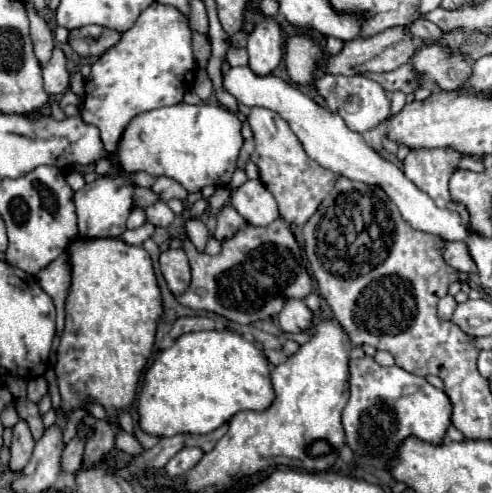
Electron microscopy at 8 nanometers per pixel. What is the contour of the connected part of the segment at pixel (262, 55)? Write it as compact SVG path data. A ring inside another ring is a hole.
M264 19L256 29L248 35L248 67L258 75L270 75L282 61L282 31L278 21Z

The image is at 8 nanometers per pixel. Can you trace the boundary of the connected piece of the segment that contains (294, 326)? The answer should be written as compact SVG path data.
M286 301L284 309L278 315L280 327L286 333L302 333L312 327L312 311L304 301Z

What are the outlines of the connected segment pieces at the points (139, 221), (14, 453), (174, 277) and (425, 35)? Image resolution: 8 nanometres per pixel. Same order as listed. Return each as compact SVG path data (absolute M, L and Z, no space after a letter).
M134 207L132 209L132 213L130 213L130 217L128 217L128 227L130 229L136 229L136 227L142 227L146 223L146 211L144 209L140 209L140 207Z
M18 421L14 427L14 439L12 439L12 447L10 447L10 469L14 473L20 473L26 463L30 461L34 449L34 439L30 435L30 429L26 425L26 421Z
M168 249L160 255L160 271L174 295L182 295L190 285L190 265L182 249Z
M418 19L412 23L410 27L410 33L422 41L438 41L442 39L442 29L432 25L430 21L424 21L424 19Z

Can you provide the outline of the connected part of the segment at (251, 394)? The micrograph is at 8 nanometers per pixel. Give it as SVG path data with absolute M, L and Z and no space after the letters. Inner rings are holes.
M196 331L178 337L170 349L164 349L144 375L144 387L138 399L140 427L156 437L172 437L178 433L210 433L230 421L238 411L264 411L274 401L270 381L270 363L262 349L246 341L234 331Z

